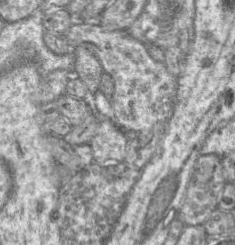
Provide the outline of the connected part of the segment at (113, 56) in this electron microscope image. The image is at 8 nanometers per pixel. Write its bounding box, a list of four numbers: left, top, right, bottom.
[64,20,177,133]

